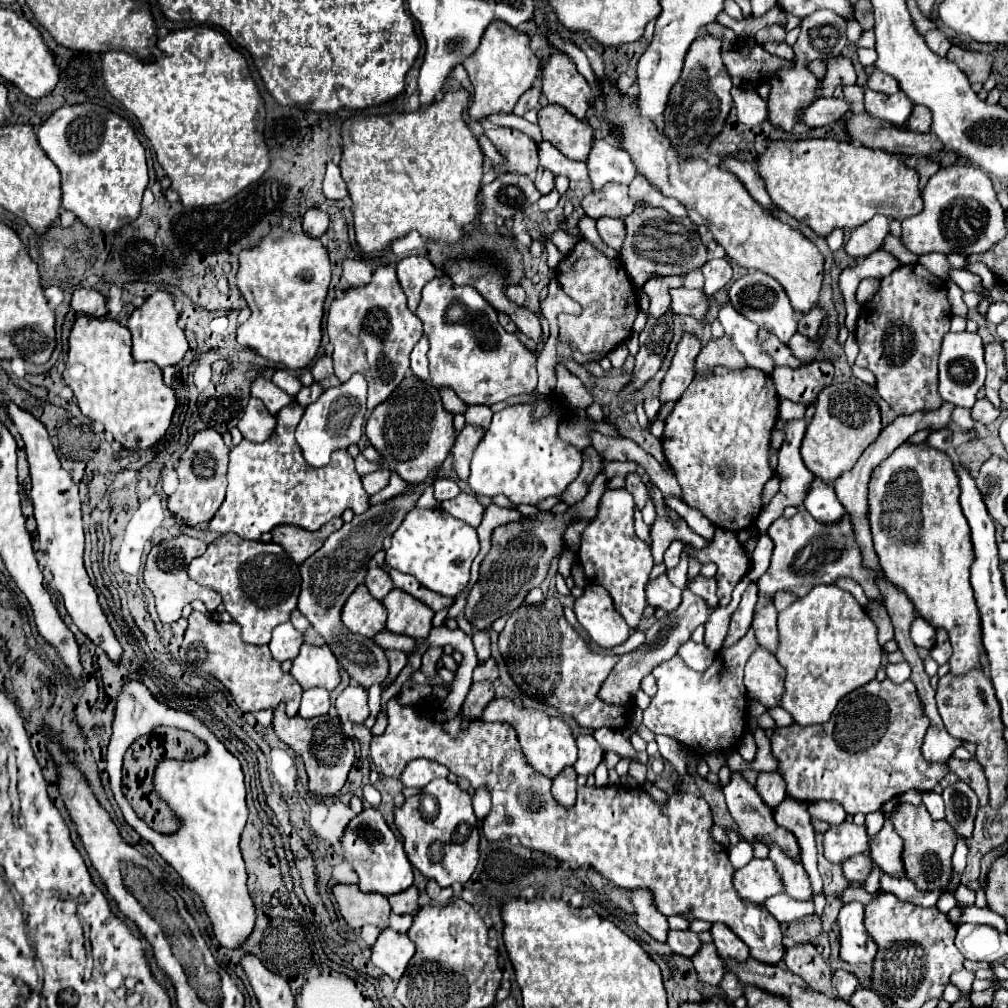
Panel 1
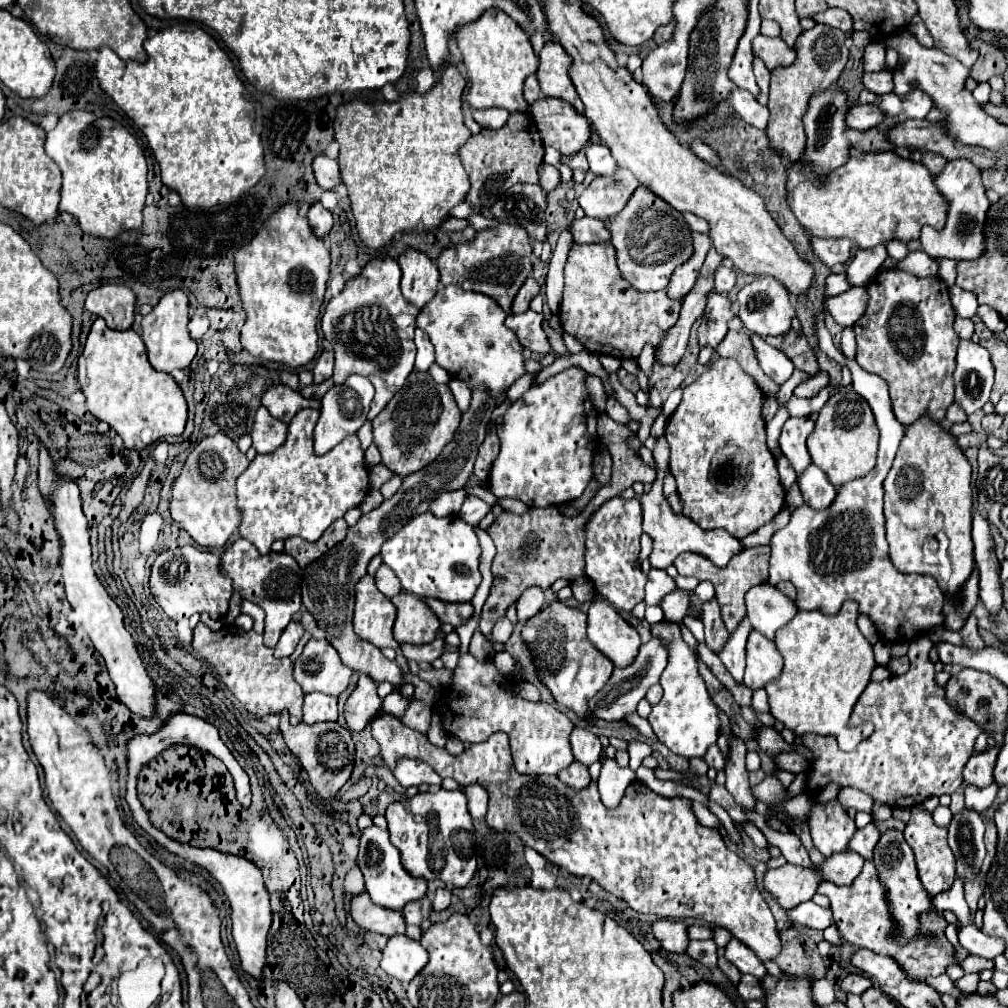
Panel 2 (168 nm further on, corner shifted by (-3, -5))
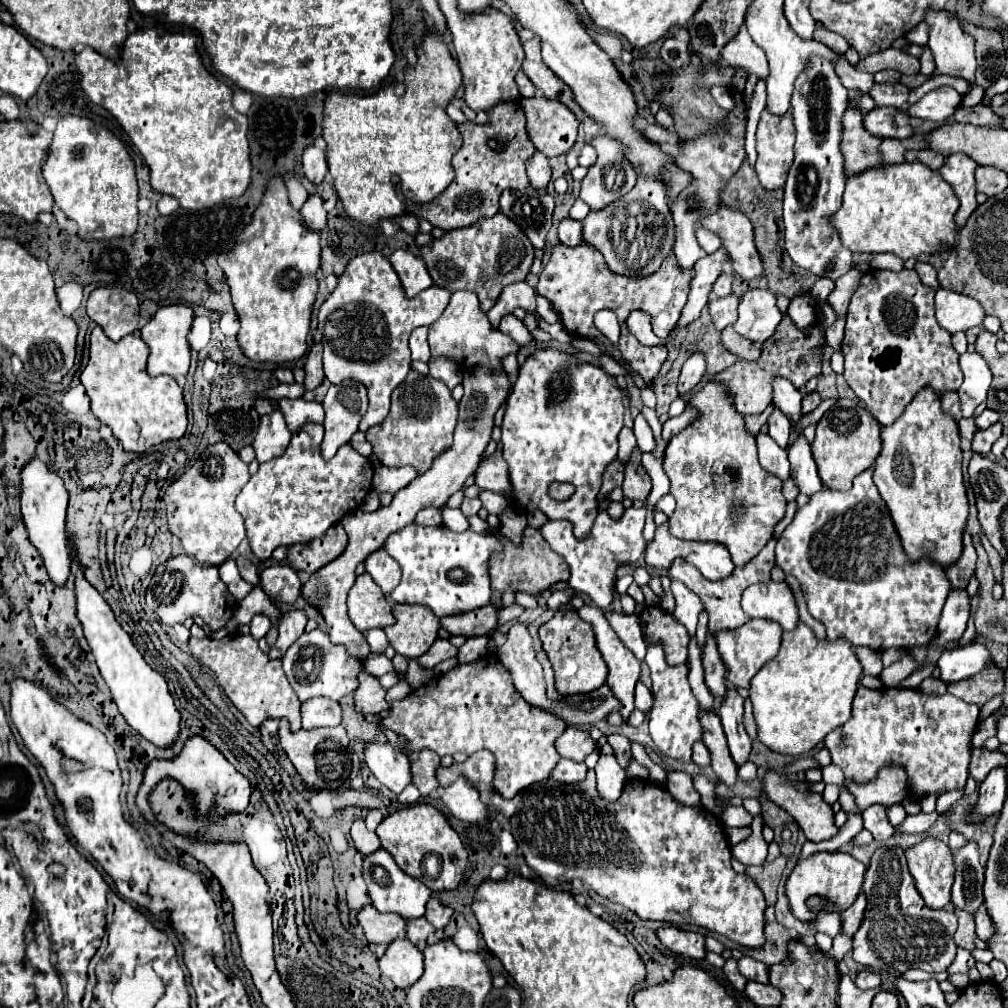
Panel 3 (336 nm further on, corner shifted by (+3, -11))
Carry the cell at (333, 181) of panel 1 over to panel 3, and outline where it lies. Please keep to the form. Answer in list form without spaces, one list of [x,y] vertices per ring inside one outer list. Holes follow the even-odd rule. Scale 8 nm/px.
[[[307,147],[305,153],[303,153],[303,169],[305,169],[305,177],[311,183],[319,185],[325,179],[327,171],[329,171],[325,153],[321,149],[317,149],[317,147]]]

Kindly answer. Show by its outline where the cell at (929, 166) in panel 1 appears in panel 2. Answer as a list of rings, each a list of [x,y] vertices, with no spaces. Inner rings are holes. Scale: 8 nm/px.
[[[923,153],[923,155],[921,155],[921,161],[927,165],[927,169],[929,169],[933,175],[937,175],[937,173],[945,167],[945,163],[947,163],[943,157],[933,155],[933,153]]]

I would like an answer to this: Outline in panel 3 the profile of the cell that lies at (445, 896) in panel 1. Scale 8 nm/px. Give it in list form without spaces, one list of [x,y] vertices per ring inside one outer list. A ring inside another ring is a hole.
[[[429,899],[425,917],[427,917],[427,921],[429,921],[435,929],[443,929],[443,927],[449,923],[449,917],[451,917],[451,915],[453,915],[453,909],[451,909],[451,907],[445,907],[439,899]]]

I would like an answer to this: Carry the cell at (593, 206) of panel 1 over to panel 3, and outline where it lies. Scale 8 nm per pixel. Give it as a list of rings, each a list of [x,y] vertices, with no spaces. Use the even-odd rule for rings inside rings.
[[[595,137],[591,145],[597,151],[597,163],[583,179],[579,199],[585,201],[591,211],[601,211],[629,193],[637,183],[637,175],[629,163],[621,163],[625,161],[623,147],[615,139]]]

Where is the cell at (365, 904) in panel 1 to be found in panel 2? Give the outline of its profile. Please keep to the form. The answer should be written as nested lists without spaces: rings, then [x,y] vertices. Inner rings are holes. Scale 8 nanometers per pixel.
[[[367,893],[353,897],[351,901],[351,917],[355,923],[371,933],[379,933],[383,937],[393,937],[405,933],[405,919],[399,911],[389,911],[385,907],[375,905]]]

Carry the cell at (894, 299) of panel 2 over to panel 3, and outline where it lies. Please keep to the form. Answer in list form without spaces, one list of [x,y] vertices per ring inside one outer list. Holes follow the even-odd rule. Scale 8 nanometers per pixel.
[[[869,269],[849,303],[845,339],[841,345],[845,355],[843,377],[881,425],[891,425],[895,419],[899,419],[917,391],[931,387],[941,397],[947,391],[957,391],[963,381],[963,373],[959,369],[959,353],[951,345],[951,333],[943,331],[935,319],[933,297],[935,289],[923,285],[915,269],[903,269],[897,273]]]

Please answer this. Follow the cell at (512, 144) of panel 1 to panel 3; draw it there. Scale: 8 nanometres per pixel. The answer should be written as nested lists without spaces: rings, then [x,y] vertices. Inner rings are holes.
[[[499,103],[489,111],[489,117],[491,117],[489,125],[477,125],[471,121],[457,125],[463,135],[463,145],[453,155],[455,179],[439,195],[439,199],[423,203],[423,207],[417,207],[415,203],[411,203],[409,211],[413,215],[425,217],[429,223],[445,231],[461,229],[461,227],[469,227],[481,219],[495,215],[499,211],[497,203],[499,203],[503,189],[527,189],[529,187],[525,163],[537,149],[527,135],[525,115],[523,115],[521,105]]]

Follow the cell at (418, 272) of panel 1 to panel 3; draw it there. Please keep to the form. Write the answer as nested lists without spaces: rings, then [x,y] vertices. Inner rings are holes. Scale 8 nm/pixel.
[[[397,249],[391,257],[389,257],[393,269],[397,271],[399,279],[401,279],[401,285],[403,285],[403,291],[405,291],[405,297],[413,299],[415,295],[419,295],[423,289],[429,289],[433,285],[429,273],[427,273],[427,267],[423,263],[421,257],[413,255],[411,251],[405,251],[405,249]]]

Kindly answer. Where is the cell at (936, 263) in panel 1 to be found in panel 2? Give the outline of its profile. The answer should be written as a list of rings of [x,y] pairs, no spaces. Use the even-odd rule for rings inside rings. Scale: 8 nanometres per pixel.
[[[889,241],[887,243],[887,253],[893,261],[903,261],[909,253],[909,248],[901,241]]]

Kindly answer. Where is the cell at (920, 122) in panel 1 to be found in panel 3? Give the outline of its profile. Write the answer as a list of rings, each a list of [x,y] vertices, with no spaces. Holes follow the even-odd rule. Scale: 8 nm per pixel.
[[[974,85],[974,87],[970,89],[969,93],[965,95],[961,107],[971,108],[980,104],[984,98],[984,94],[985,90],[982,87]]]

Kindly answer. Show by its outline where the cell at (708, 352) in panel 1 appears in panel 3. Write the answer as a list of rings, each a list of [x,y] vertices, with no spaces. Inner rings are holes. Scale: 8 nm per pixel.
[[[731,325],[721,331],[721,345],[729,353],[737,355],[743,361],[755,361],[761,355],[761,347],[755,345],[755,343],[751,343],[749,339],[743,339]]]

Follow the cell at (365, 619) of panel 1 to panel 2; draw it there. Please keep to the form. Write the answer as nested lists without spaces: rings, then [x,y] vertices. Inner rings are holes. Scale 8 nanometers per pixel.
[[[365,575],[355,585],[355,633],[377,645],[377,647],[391,647],[395,649],[400,662],[396,662],[403,671],[403,674],[410,671],[406,658],[402,654],[401,645],[393,639],[391,629],[393,621],[397,617],[395,605],[377,589],[375,579],[371,575]]]

